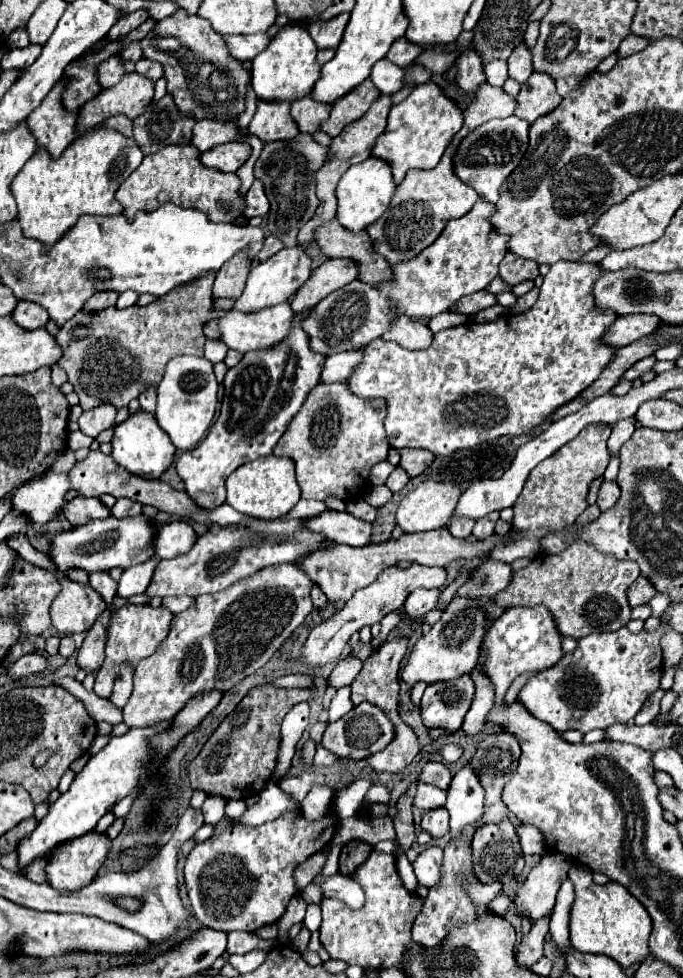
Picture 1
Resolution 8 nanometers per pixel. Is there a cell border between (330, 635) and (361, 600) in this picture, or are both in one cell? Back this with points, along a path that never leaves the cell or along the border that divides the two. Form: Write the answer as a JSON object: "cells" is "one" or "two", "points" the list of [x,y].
{"cells":"one","points":[[342,616]]}

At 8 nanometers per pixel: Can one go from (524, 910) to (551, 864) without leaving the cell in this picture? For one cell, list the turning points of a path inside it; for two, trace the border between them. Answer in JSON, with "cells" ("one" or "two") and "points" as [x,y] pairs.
{"cells":"one","points":[[536,887]]}

